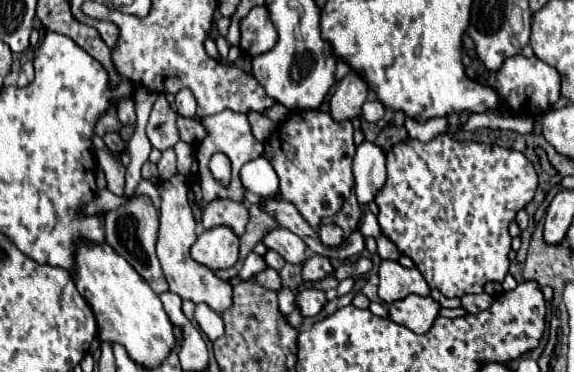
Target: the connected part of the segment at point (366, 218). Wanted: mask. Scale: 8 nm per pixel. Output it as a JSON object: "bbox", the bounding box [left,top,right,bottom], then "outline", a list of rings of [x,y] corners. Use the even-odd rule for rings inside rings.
{"bbox":[361,211,381,237],"outline":[[[365,211],[365,215],[363,215],[363,221],[361,221],[361,233],[365,235],[365,237],[379,237],[381,235],[381,227],[379,227],[379,223],[377,223],[377,217],[371,213],[371,211]]]}

